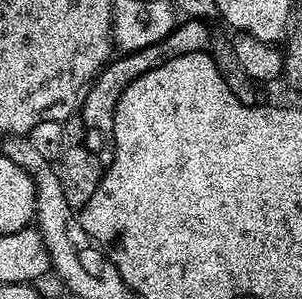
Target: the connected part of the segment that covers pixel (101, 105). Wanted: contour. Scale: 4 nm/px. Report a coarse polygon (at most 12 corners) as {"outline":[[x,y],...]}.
{"outline":[[202,19],[106,63],[85,91],[86,129],[112,135],[122,92],[169,59],[206,51]]}

